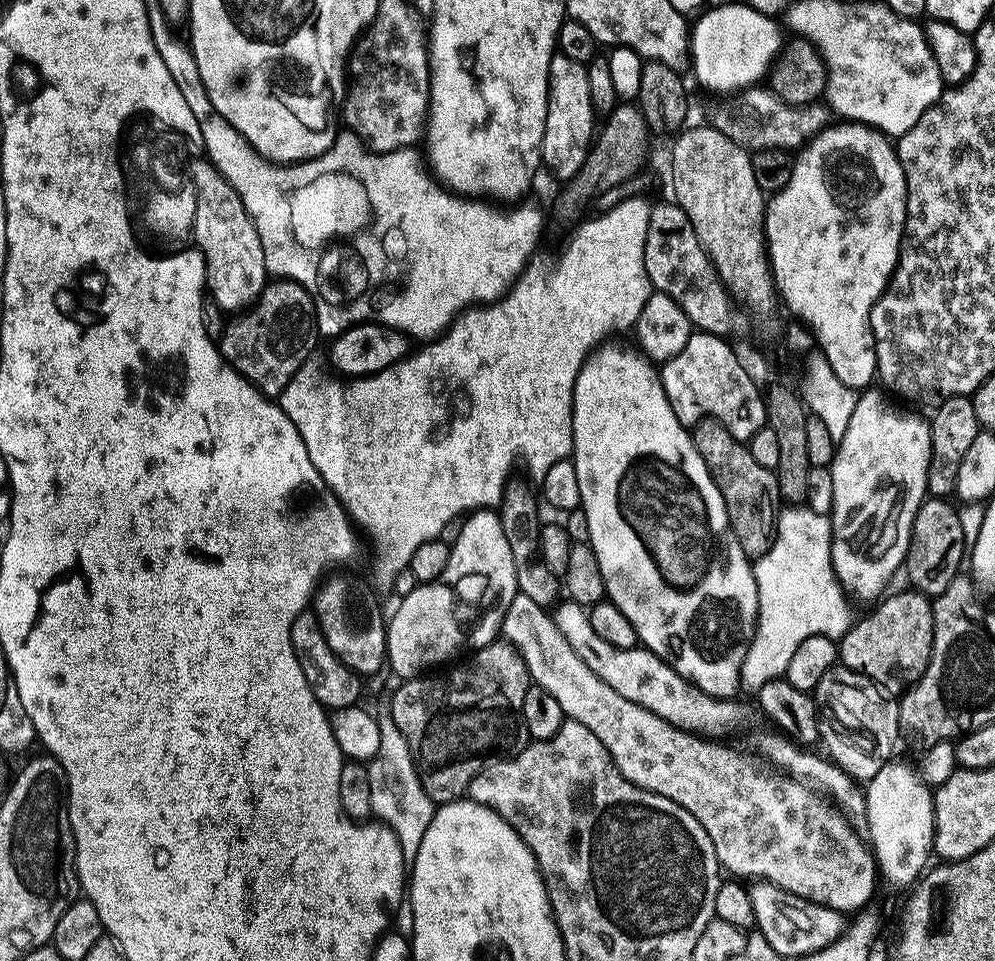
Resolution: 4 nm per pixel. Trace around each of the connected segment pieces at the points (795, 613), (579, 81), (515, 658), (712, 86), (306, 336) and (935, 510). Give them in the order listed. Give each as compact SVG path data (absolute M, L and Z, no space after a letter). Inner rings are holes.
M806 506L784 507L776 518L776 537L770 550L752 565L758 590L758 619L756 634L740 671L740 687L745 693L758 694L771 680L781 679L790 666L794 650L806 638L839 638L854 623L846 589L832 565L831 519L814 514Z
M553 55L548 71L548 113L540 143L540 159L543 167L548 167L560 182L572 180L586 162L598 132L596 116L598 109L590 96L587 67L565 56Z
M497 638L486 647L475 649L468 658L465 664L457 663L457 668L441 684L419 684L421 681L413 678L397 683L396 693L392 696L390 715L394 718L394 726L402 730L402 738L406 738L418 770L418 778L437 806L461 799L467 793L470 782L474 782L489 760L508 760L530 743L522 714L522 702L526 702L530 677L520 652L512 644Z
M743 2L720 4L703 12L695 17L696 24L694 20L690 28L690 72L696 75L697 82L712 92L739 93L759 85L782 52L777 21Z
M273 279L265 283L260 299L251 308L225 323L218 341L224 363L249 380L269 398L279 397L300 367L313 355L318 333L315 302L293 280Z
M928 498L920 505L918 514L914 518L914 526L910 534L910 542L908 543L908 558L906 561L906 572L908 568L908 580L913 589L917 592L923 592L925 596L934 598L938 594L942 594L942 590L946 590L946 586L950 586L950 582L961 571L960 563L965 563L966 549L964 539L962 538L962 522L960 514L955 503L949 502L944 498Z

